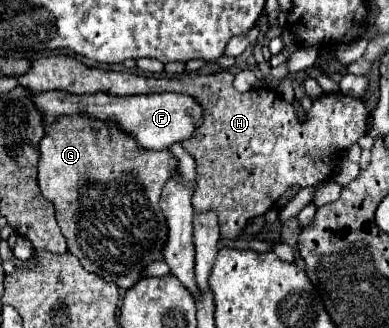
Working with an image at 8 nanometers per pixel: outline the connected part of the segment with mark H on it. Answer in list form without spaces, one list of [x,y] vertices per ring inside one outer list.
[[[51,56],[51,58],[37,58],[31,62],[31,68],[19,76],[19,84],[35,90],[65,90],[71,94],[93,94],[105,92],[113,96],[129,96],[129,94],[151,94],[151,92],[185,92],[191,94],[195,100],[201,102],[205,108],[205,118],[197,124],[197,134],[191,140],[185,140],[181,146],[187,148],[195,156],[197,162],[197,190],[191,198],[193,208],[197,214],[213,210],[219,218],[221,236],[229,240],[237,240],[243,236],[243,230],[249,220],[263,216],[279,196],[293,184],[297,186],[315,186],[321,180],[329,178],[333,172],[331,156],[335,150],[345,150],[359,140],[368,129],[369,112],[365,103],[353,96],[337,94],[323,94],[321,98],[313,100],[312,107],[307,113],[307,120],[301,124],[295,116],[293,104],[285,102],[279,92],[275,90],[251,90],[251,92],[237,92],[233,88],[233,76],[229,72],[217,74],[191,74],[181,80],[173,78],[145,78],[143,74],[127,71],[109,71],[89,68],[71,56]]]

